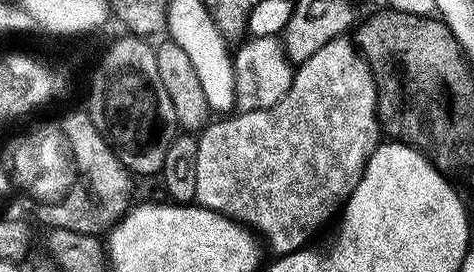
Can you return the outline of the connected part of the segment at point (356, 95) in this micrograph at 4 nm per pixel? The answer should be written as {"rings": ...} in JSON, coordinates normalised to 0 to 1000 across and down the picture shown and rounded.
{"rings":[[[734,132],[696,147],[654,221],[631,232],[603,353],[586,382],[559,404],[498,412],[464,441],[441,445],[418,493],[411,739],[538,853],[582,941],[643,915],[700,783],[705,801],[747,706],[776,577],[806,507],[793,430],[793,279]]]}

